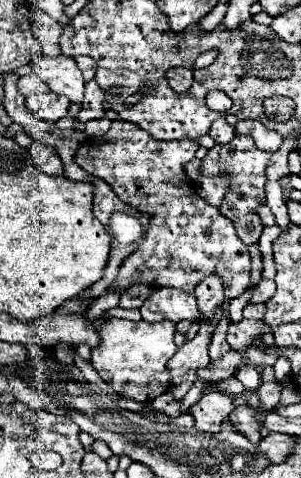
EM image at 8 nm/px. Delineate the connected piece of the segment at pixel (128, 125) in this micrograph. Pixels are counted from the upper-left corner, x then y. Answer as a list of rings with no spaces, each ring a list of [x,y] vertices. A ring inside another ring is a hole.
[[[114,120],[102,144],[88,140],[78,150],[74,160],[80,168],[108,182],[122,202],[138,208],[140,214],[146,214],[150,220],[144,240],[134,254],[122,262],[120,274],[110,290],[148,284],[192,292],[206,274],[222,276],[228,300],[246,290],[252,268],[248,246],[238,238],[234,224],[222,216],[218,208],[202,200],[186,176],[184,164],[194,158],[196,150],[198,144],[194,140],[154,140],[148,132],[138,128],[138,124],[126,120]],[[90,146],[98,148],[96,156],[90,156]]]

